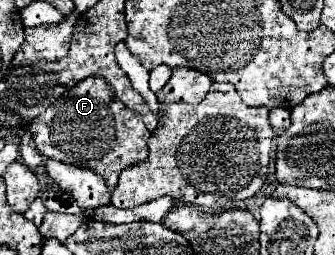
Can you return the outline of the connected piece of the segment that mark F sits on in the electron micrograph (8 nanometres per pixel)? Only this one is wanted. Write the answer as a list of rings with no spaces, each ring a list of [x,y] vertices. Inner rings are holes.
[[[89,76],[75,84],[27,128],[33,134],[33,142],[39,154],[63,164],[93,170],[105,178],[109,192],[115,190],[119,174],[125,168],[145,162],[149,156],[147,140],[151,132],[145,128],[139,114],[123,106],[115,98],[111,86],[99,76]]]

